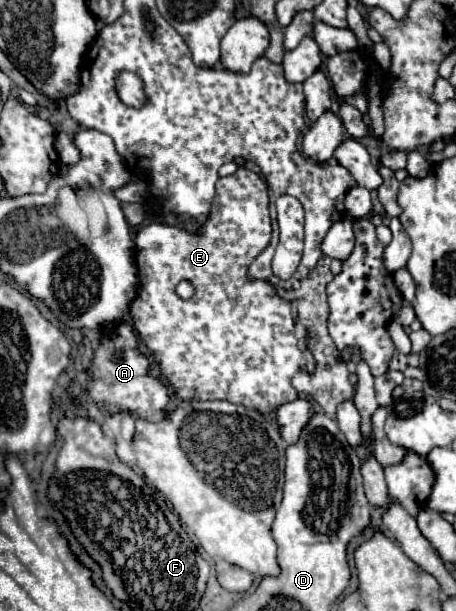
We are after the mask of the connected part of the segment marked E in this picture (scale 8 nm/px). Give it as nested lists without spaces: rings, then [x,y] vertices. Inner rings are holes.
[[[240,167],[234,175],[218,179],[212,213],[206,225],[200,227],[200,235],[156,221],[138,231],[136,263],[140,295],[130,305],[132,321],[142,343],[160,363],[162,375],[176,387],[176,393],[182,399],[224,399],[266,415],[282,403],[298,399],[298,393],[292,387],[292,375],[296,369],[304,369],[308,373],[314,371],[310,351],[296,337],[296,317],[292,313],[292,305],[280,299],[268,281],[250,281],[246,277],[254,257],[260,255],[270,243],[270,235],[272,229],[266,185],[254,171],[244,167]],[[182,279],[190,281],[196,289],[190,299],[180,299],[174,293],[174,287]]]

